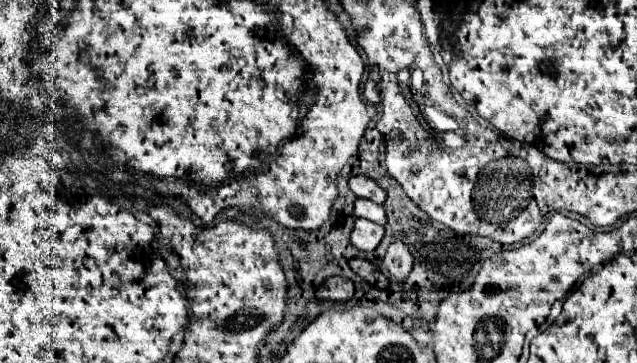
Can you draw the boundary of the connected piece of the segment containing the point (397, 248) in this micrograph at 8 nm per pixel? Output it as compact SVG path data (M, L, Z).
M394 242L394 244L390 244L390 248L382 260L382 270L386 272L388 278L404 282L412 270L412 262L414 262L414 258L412 258L410 250L406 248L406 244Z

